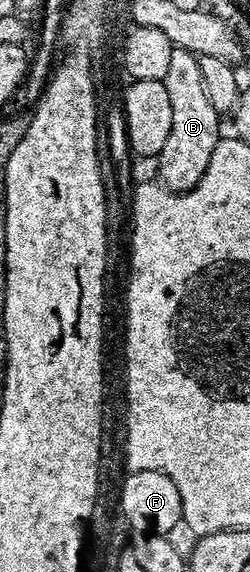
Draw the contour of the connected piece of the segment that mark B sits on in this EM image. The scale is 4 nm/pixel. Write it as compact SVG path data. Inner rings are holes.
M173 47L170 65L166 68L166 77L163 80L166 93L170 93L170 133L158 156L158 179L170 191L191 191L206 173L206 165L210 165L210 153L214 153L217 141L222 138L222 115L217 104L206 93L200 56L196 52Z

